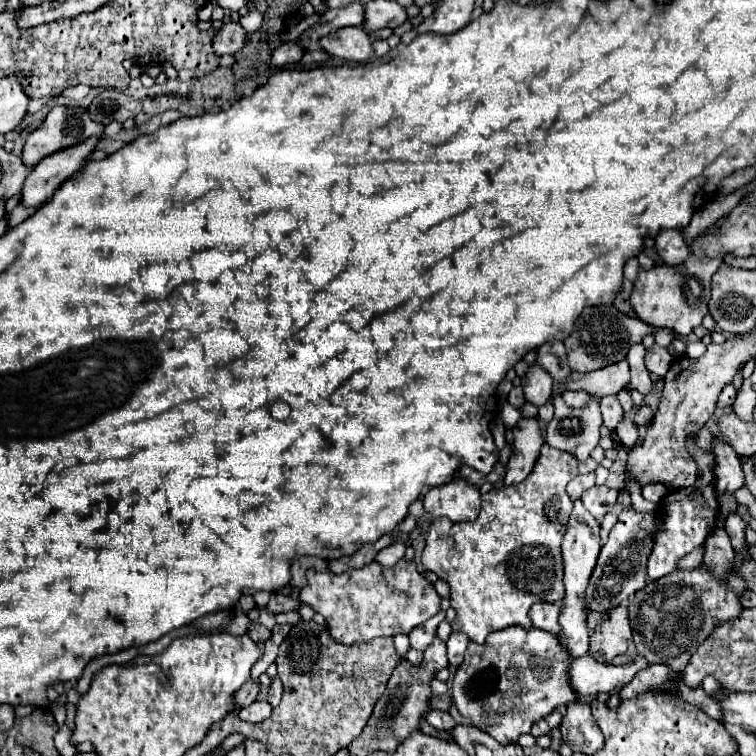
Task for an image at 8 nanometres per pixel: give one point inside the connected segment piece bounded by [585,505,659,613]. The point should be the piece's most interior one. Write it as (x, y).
(621, 569)

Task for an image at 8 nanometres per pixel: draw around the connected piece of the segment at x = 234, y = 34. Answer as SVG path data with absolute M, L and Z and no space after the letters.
M229 21L215 35L213 49L215 49L217 55L227 55L227 53L233 55L233 53L237 53L245 45L245 39L247 39L247 33L241 27L241 23L239 21Z

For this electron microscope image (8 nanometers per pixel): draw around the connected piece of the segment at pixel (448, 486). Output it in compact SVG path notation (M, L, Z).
M463 479L433 487L423 497L425 511L433 517L449 517L453 521L473 521L479 515L479 489Z

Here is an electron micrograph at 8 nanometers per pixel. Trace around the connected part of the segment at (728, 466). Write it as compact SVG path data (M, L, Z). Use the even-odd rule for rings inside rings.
M715 441L713 453L717 455L717 467L713 469L715 473L715 487L723 491L719 497L721 503L721 515L727 517L731 511L737 509L737 501L733 497L733 491L743 487L745 475L741 471L741 459L735 455L733 447L727 447L727 443Z

